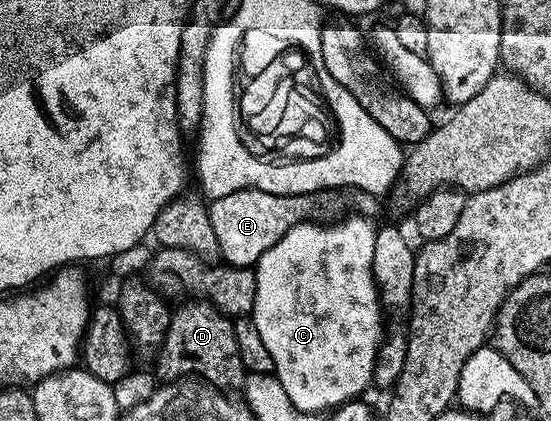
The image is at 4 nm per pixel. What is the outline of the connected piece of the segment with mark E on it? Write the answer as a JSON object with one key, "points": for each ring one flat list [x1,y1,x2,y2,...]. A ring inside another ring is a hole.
{"points":[[243,188,230,195,214,198,209,204,210,223,217,236,220,258,235,268,252,268,269,248,273,247,294,226,304,224,322,217,323,213,331,213,342,205,342,199,332,190,319,190,313,193,273,193,257,188]]}

